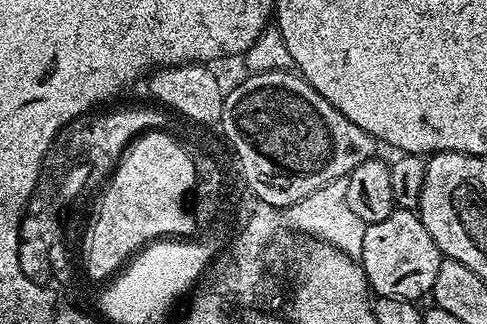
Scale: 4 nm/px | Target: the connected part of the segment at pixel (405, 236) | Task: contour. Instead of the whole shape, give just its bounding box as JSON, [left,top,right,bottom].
[358,209,441,301]

